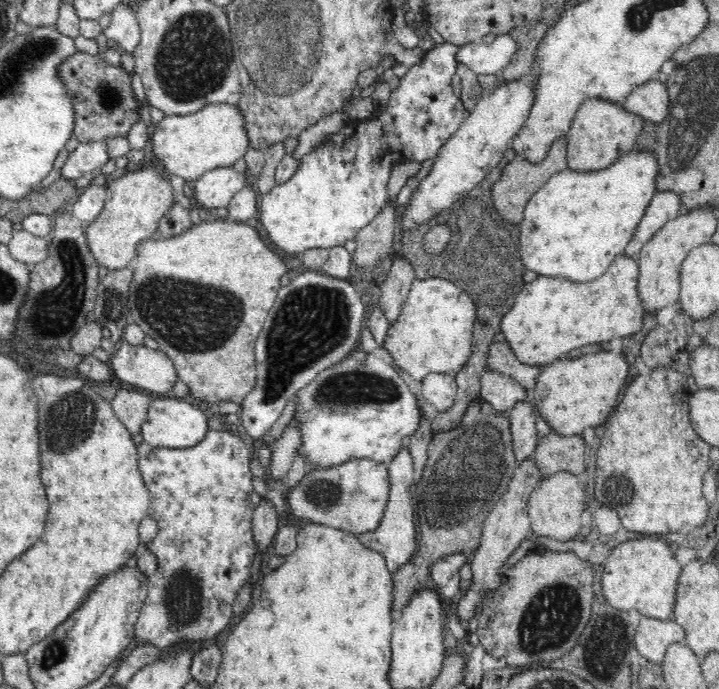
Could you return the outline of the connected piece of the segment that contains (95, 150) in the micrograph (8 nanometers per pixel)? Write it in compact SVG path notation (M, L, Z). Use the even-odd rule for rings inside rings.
M102 141L79 143L77 148L70 152L61 171L57 174L70 180L81 176L91 176L93 170L102 168L109 159L110 156Z

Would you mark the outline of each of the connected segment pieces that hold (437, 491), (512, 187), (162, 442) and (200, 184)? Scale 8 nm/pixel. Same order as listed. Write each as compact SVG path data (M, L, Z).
M480 398L468 408L462 422L452 430L433 434L429 444L429 455L420 482L414 486L414 514L418 514L418 552L393 574L393 622L402 616L402 610L412 599L412 594L422 587L431 585L429 568L446 555L476 550L481 542L481 528L486 515L508 488L519 463L514 458L508 412L495 410Z
M567 135L558 137L550 147L544 160L532 164L523 158L515 158L509 162L501 171L500 178L492 184L492 203L502 220L517 225L523 220L524 208L528 204L528 199L536 192L553 174L567 168L566 160Z
M173 395L159 396L149 402L145 423L141 426L142 438L152 448L190 448L197 445L210 432L209 415L198 409L189 399L174 398Z
M218 167L206 171L200 178L191 182L195 204L209 210L227 208L230 199L242 187L248 186L251 178L236 171L233 167Z

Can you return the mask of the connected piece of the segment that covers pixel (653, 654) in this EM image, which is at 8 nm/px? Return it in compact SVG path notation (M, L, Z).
M642 616L634 634L634 646L643 661L658 665L672 643L685 643L685 630L674 620Z

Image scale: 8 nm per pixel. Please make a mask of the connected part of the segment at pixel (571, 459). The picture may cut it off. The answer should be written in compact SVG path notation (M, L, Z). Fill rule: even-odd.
M554 432L538 440L532 458L542 478L566 472L579 475L585 471L586 444L580 435L560 436Z

